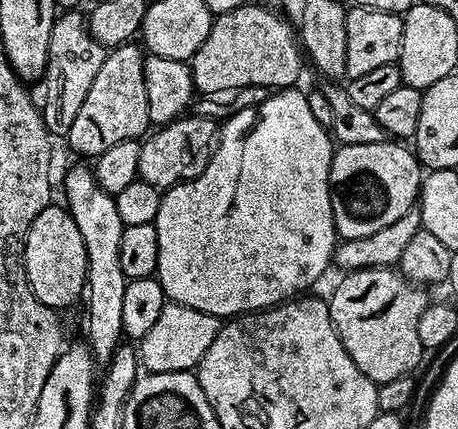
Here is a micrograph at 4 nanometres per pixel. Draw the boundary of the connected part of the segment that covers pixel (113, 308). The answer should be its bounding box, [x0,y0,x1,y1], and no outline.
[64,165,128,367]

